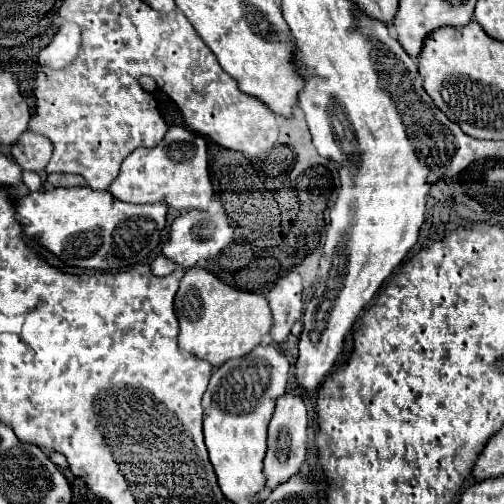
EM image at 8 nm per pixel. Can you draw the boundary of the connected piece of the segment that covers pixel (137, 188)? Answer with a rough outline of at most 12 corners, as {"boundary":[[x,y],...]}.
{"boundary":[[171,126],[135,148],[109,192],[207,210],[207,140]]}

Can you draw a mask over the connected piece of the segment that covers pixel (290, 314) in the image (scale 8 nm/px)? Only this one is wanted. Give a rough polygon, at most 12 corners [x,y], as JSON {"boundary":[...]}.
{"boundary":[[283,276],[267,294],[273,342],[303,318],[301,276]]}

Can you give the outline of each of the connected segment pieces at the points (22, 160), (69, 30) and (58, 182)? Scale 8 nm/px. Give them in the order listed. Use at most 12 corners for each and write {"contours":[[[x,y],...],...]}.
{"contours":[[[25,130],[11,146],[23,170],[43,172],[53,146]],[[65,22],[39,52],[39,64],[67,68],[81,46],[79,26]],[[49,174],[53,186],[85,186],[79,174]]]}

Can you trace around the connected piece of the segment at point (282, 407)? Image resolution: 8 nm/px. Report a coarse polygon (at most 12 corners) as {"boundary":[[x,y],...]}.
{"boundary":[[299,396],[277,400],[269,422],[265,486],[289,480],[307,454]]}

